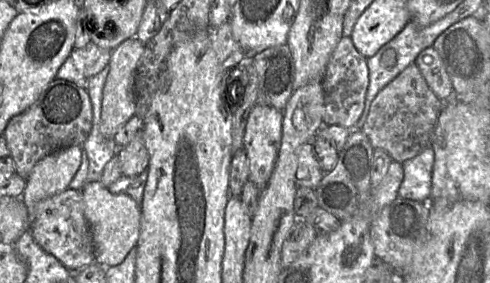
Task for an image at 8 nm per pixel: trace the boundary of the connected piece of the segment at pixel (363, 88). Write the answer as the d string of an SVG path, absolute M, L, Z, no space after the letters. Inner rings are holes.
M343 36L328 61L323 80L323 125L341 125L353 130L364 107L369 86L367 58L359 53L350 37Z

